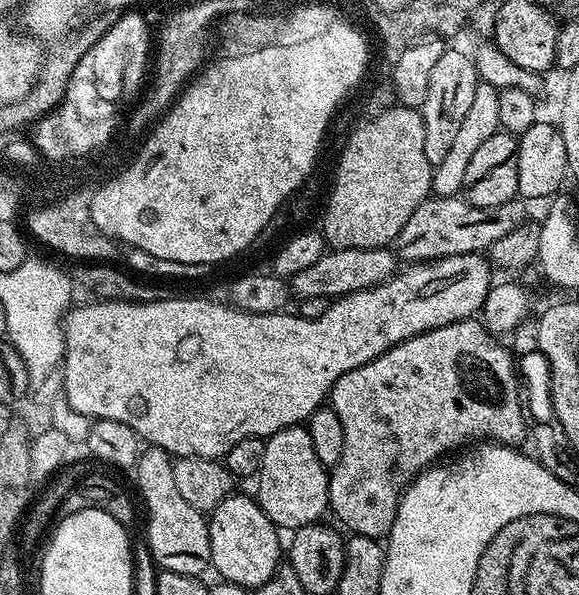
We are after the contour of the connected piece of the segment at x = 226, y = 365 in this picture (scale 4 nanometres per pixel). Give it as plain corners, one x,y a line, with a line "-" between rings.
482,252
449,255
437,258
435,261
411,263
400,268
394,277
377,287
369,287
365,291
350,293
344,297
332,300
328,304
325,315
317,319
305,319
294,312
280,311
278,313
246,313
244,309
236,309
230,303
222,305
219,301
202,301
199,297
179,297
173,295
168,301
153,303
136,303
133,301
101,301
92,300
92,305
79,305
67,310
63,315
63,373
62,396
73,411
97,421
113,419
117,423
125,423
133,427
133,431
144,442
154,448
163,449
175,457
210,457
212,459
226,458
230,451
241,439
246,437
272,437
290,425
306,422
328,400
331,386
349,371
377,359
385,351
389,351
397,343
422,333
433,331
437,327
445,327
449,323
457,323
474,318
480,312
487,298
487,291
493,284
491,278
492,266

